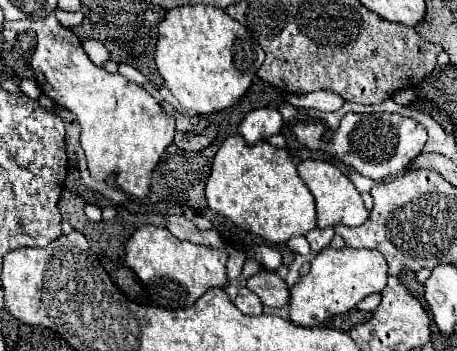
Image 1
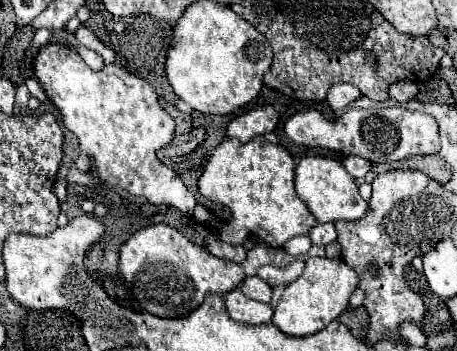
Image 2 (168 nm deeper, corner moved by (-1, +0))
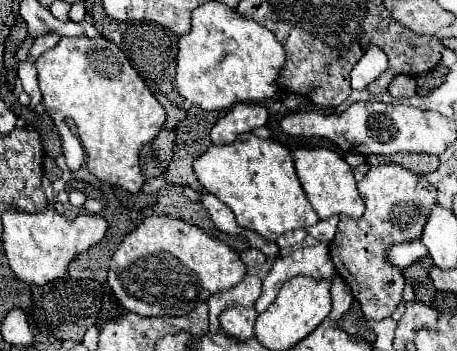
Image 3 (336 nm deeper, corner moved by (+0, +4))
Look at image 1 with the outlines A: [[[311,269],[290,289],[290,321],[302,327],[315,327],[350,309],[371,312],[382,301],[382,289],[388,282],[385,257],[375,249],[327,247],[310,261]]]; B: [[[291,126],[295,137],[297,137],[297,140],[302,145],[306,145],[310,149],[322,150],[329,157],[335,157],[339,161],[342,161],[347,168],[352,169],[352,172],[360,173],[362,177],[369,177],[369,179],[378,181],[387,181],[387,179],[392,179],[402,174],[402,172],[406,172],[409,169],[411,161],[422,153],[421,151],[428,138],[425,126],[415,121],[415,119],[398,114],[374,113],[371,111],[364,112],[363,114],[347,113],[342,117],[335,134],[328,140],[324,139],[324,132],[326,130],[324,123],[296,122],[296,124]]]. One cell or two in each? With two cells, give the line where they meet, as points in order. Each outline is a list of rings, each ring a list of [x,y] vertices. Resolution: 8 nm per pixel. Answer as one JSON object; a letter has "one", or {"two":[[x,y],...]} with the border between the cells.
{"A":{"two":[[381,293],[372,292],[368,294],[356,307]]},"B":"one"}

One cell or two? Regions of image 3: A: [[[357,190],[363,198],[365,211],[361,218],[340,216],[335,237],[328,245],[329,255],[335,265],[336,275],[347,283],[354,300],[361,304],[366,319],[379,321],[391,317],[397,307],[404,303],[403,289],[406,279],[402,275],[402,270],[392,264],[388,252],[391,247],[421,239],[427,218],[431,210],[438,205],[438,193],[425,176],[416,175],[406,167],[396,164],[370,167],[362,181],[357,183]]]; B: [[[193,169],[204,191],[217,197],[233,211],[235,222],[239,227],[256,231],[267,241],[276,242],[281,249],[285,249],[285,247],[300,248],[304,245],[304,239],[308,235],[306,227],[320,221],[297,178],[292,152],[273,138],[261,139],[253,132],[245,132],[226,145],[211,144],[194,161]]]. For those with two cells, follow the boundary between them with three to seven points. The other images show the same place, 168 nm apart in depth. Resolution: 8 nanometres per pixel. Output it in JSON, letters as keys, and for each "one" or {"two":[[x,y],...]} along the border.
{"A":"one","B":{"two":[[305,229],[298,228],[285,231],[276,241]]}}

